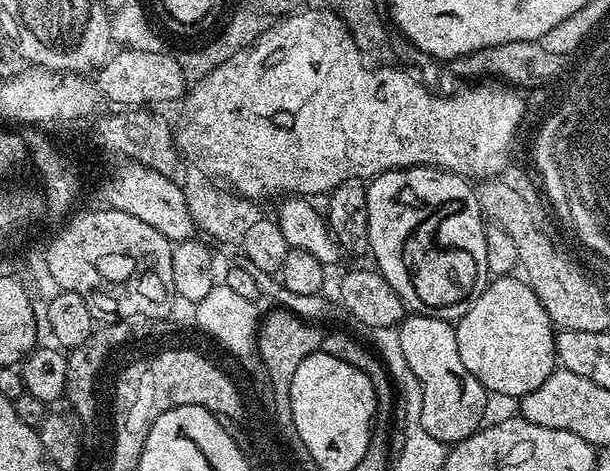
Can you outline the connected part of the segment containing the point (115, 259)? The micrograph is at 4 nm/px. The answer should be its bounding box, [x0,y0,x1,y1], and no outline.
[42,206,176,318]

